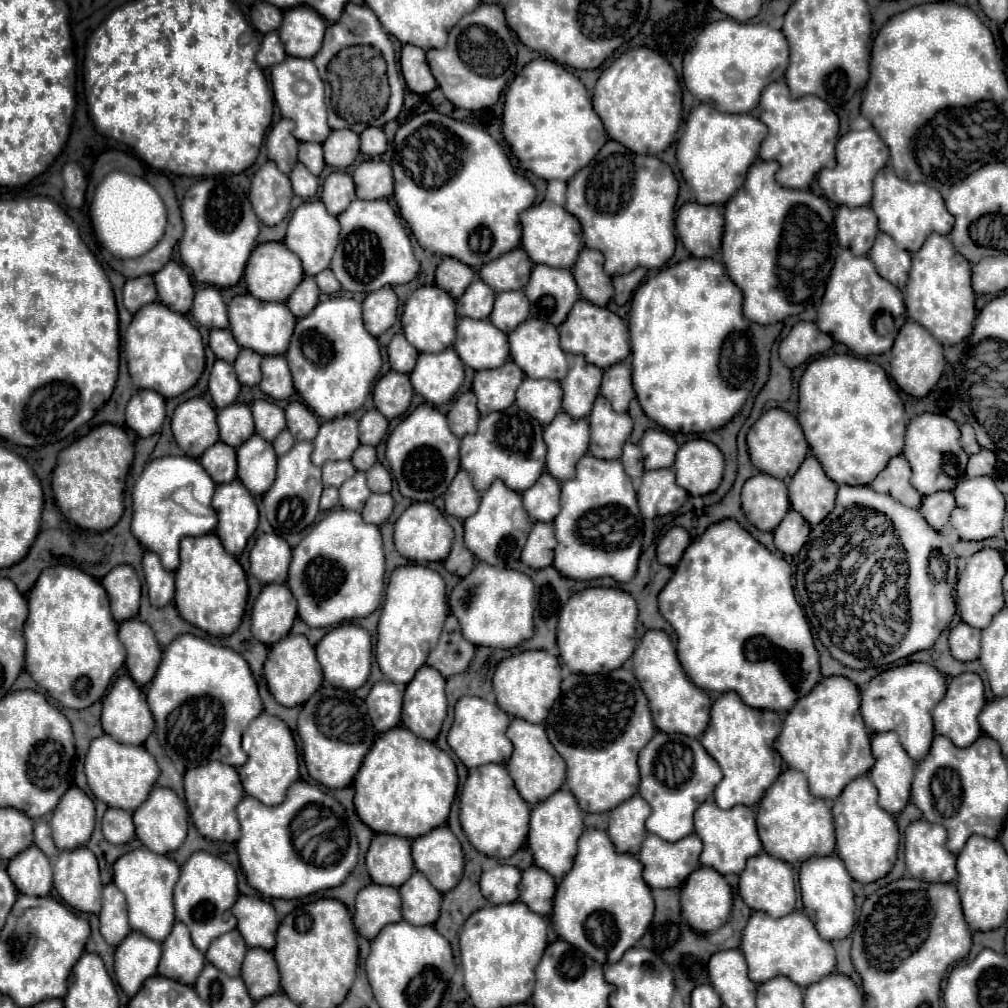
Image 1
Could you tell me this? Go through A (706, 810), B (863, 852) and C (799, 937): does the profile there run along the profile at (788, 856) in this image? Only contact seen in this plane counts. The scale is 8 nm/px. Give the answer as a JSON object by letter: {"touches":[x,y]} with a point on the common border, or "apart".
{"A":{"touches":[757,829]},"B":{"touches":[833,826]},"C":"apart"}

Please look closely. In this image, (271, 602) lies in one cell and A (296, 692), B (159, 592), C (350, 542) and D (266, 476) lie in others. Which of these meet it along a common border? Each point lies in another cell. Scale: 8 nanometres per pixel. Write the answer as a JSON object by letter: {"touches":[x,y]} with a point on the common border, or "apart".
{"A":{"touches":[278,640]},"B":"apart","C":{"touches":[294,598]},"D":"apart"}

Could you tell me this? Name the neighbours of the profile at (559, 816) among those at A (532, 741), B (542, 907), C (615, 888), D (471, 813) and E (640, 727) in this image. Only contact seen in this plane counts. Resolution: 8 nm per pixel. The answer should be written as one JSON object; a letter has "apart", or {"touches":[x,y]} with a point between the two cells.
{"A":{"touches":[547,797]},"B":{"touches":[546,871]},"C":{"touches":[574,856]},"D":{"touches":[527,826]},"E":{"touches":[574,797]}}

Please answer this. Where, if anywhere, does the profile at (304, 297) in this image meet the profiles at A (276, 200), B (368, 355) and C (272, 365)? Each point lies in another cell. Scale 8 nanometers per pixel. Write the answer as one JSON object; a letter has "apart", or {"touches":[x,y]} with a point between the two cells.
{"A":"apart","B":{"touches":[310,312]},"C":"apart"}

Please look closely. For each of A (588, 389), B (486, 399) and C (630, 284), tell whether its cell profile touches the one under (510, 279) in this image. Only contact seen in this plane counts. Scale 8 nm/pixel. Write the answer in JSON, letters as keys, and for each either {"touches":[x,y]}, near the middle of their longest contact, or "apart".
{"A":"apart","B":"apart","C":"apart"}

